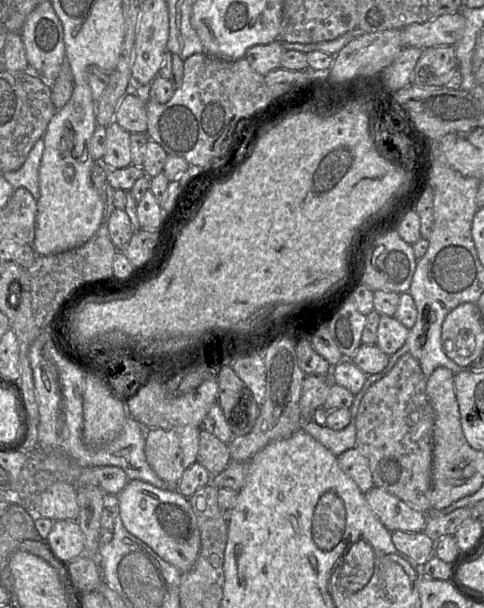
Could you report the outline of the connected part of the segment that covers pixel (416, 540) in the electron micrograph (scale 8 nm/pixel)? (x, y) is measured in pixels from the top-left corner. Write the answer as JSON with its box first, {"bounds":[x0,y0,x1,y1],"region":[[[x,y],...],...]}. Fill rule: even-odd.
{"bounds":[391,532,435,566],"region":[[[391,532],[391,539],[401,553],[410,557],[418,566],[423,566],[435,555],[435,543],[424,532]]]}

